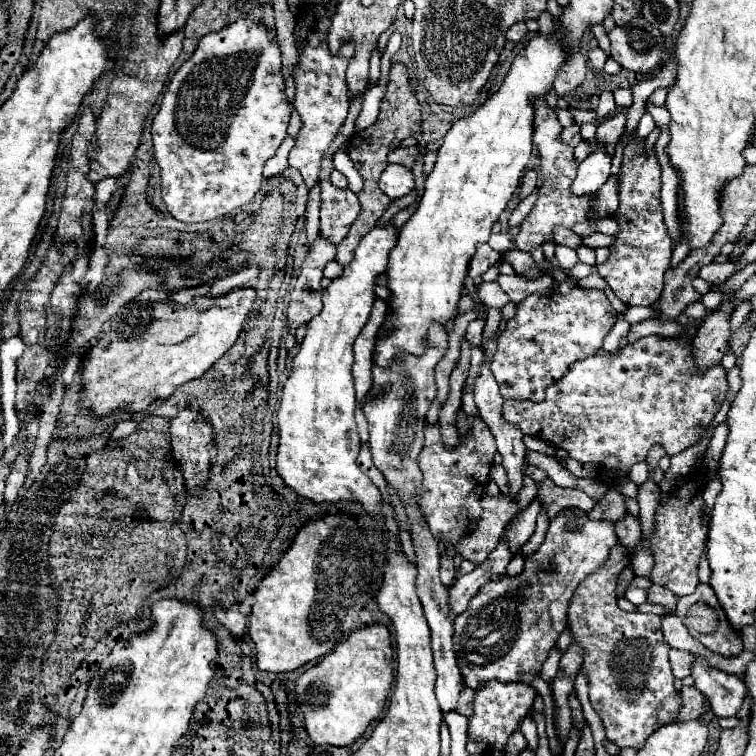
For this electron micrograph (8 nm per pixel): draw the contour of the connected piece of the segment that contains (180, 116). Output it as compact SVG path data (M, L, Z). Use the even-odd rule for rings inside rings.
M236 19L200 39L194 55L168 83L160 111L152 121L154 159L160 165L162 199L174 219L184 223L218 219L254 199L264 179L264 163L278 151L286 137L290 107L284 89L280 43L268 35L264 23Z

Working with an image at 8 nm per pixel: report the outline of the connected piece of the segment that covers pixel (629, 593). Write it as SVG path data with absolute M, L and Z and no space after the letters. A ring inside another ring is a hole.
M628 587L628 589L626 589L626 599L632 601L634 605L644 603L644 601L646 601L646 595L648 595L646 589L638 589L638 587Z

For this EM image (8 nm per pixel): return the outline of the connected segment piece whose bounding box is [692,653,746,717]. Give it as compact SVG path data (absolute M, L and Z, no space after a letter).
M694 653L692 677L694 687L708 697L716 717L732 717L738 713L746 695L744 681L738 675L728 675L712 667L704 655Z

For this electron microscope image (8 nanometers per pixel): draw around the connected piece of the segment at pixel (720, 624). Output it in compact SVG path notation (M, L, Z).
M700 583L692 595L680 597L676 615L682 619L682 623L690 631L690 635L694 639L698 639L706 649L710 649L722 657L734 657L734 655L742 653L742 639L738 637L738 633L732 633L734 629L728 625L726 615L716 599L716 593L712 591L712 587L708 583Z

